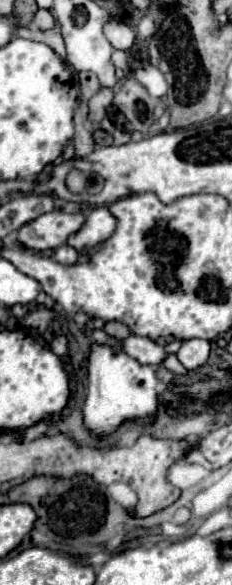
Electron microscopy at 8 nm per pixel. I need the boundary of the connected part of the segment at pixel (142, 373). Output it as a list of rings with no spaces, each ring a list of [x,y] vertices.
[[[91,343],[87,357],[87,401],[83,405],[83,425],[93,437],[115,433],[121,423],[135,419],[153,419],[157,415],[157,377],[151,365],[141,365],[125,351],[115,351],[111,345]]]

